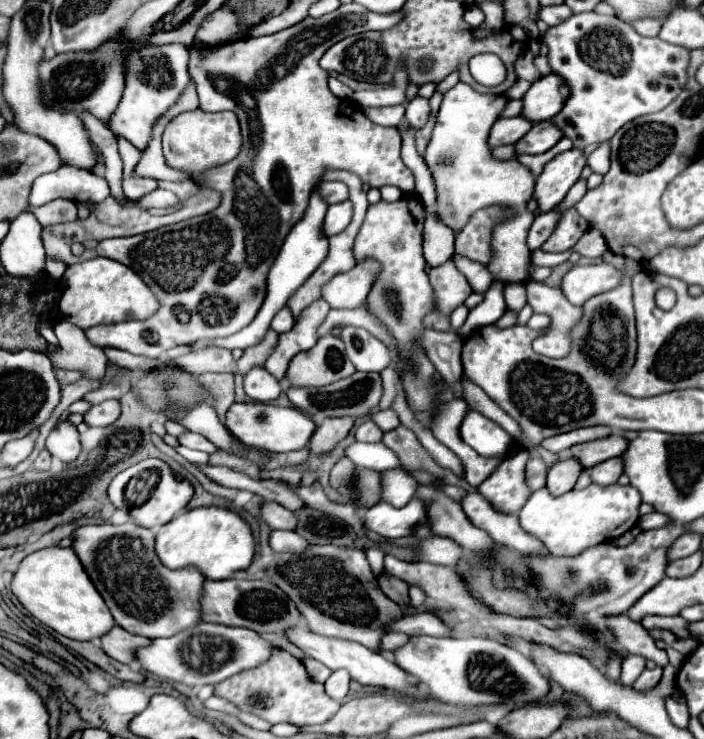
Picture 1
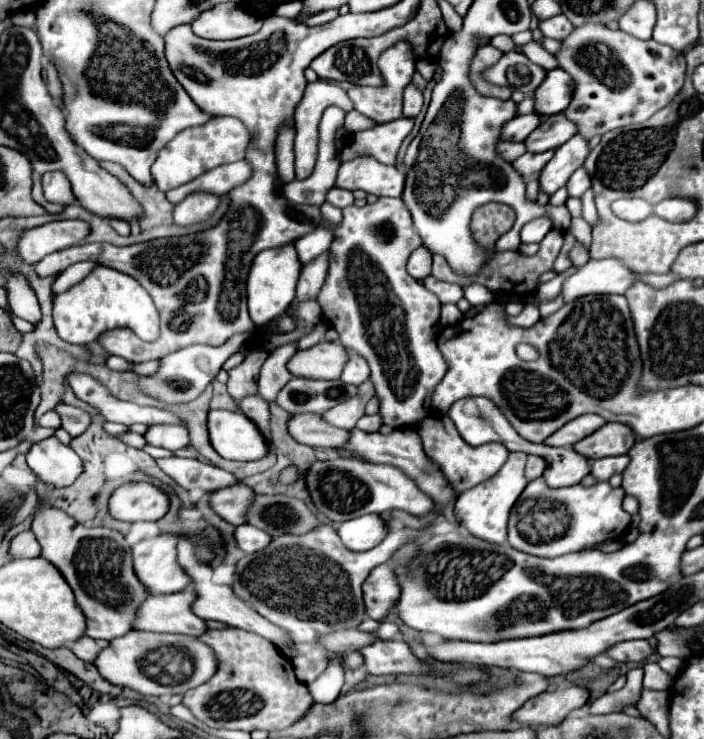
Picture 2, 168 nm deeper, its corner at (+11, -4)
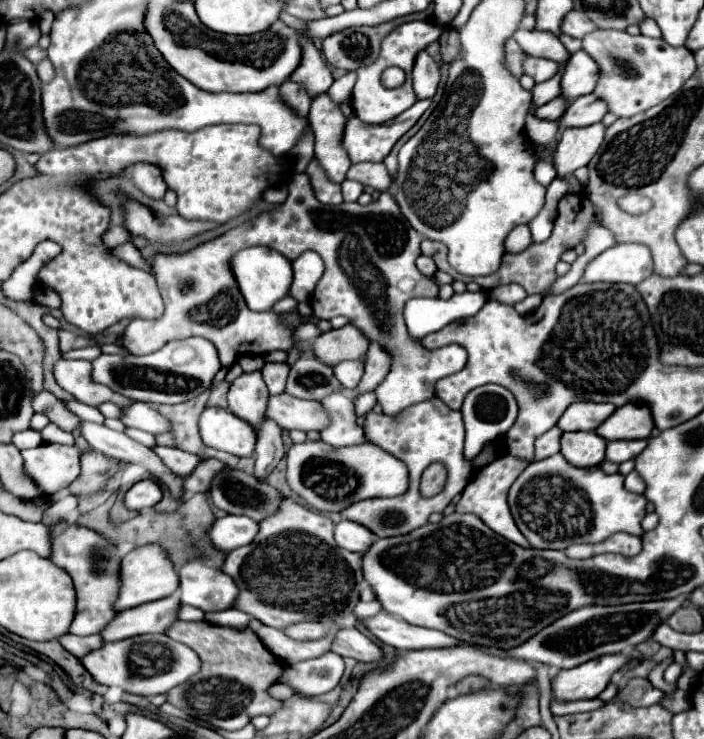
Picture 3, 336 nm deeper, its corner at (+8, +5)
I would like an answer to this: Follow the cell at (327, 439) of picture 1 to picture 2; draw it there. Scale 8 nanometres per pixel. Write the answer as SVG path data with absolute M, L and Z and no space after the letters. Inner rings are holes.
M365 380L359 388L357 394L341 404L337 404L333 410L327 410L323 418L327 422L333 422L337 428L355 428L357 420L365 414L365 404L375 396L375 388L371 380Z

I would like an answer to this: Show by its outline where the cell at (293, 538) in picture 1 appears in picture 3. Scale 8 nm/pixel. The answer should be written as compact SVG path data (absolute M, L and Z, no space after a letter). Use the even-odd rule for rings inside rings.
M226 515L222 519L216 519L216 523L212 525L210 541L222 551L232 551L232 549L252 543L258 529L260 525L252 521L250 517Z

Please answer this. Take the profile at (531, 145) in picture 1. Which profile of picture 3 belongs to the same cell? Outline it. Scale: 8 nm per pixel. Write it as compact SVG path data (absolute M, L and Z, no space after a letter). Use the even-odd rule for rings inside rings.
M584 95L574 99L568 109L564 111L564 117L560 117L558 127L568 129L568 127L586 127L592 123L598 123L606 115L606 103L600 101L594 95Z

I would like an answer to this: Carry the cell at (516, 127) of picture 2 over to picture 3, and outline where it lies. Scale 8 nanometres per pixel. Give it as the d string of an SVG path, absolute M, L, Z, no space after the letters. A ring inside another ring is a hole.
M556 97L556 99L548 101L548 103L542 105L542 107L536 107L536 109L534 109L534 117L546 119L546 121L556 121L556 119L564 113L566 107L568 107L568 99Z

